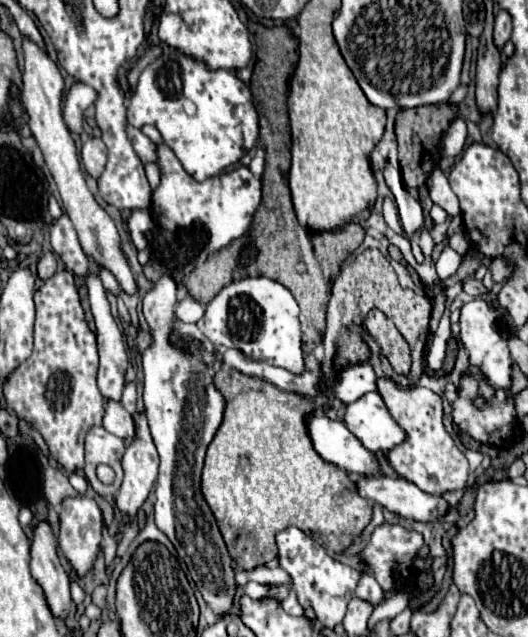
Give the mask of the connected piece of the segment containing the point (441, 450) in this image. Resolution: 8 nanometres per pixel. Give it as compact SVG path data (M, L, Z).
M377 378L377 390L393 416L393 420L405 430L405 440L387 450L385 458L389 466L405 480L417 484L427 494L443 494L449 490L461 490L467 482L467 458L457 448L443 424L443 398L429 388L401 388L391 378Z

